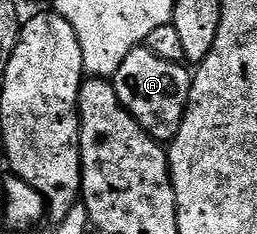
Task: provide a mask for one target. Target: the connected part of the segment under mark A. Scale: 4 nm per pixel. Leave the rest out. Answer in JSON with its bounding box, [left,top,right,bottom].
[113,46,192,145]

